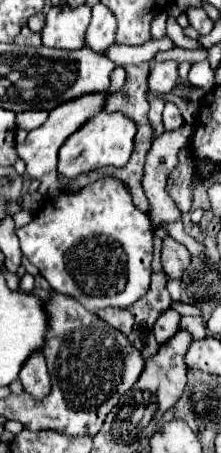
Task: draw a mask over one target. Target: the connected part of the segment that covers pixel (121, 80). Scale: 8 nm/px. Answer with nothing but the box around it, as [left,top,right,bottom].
[17,68,127,198]

